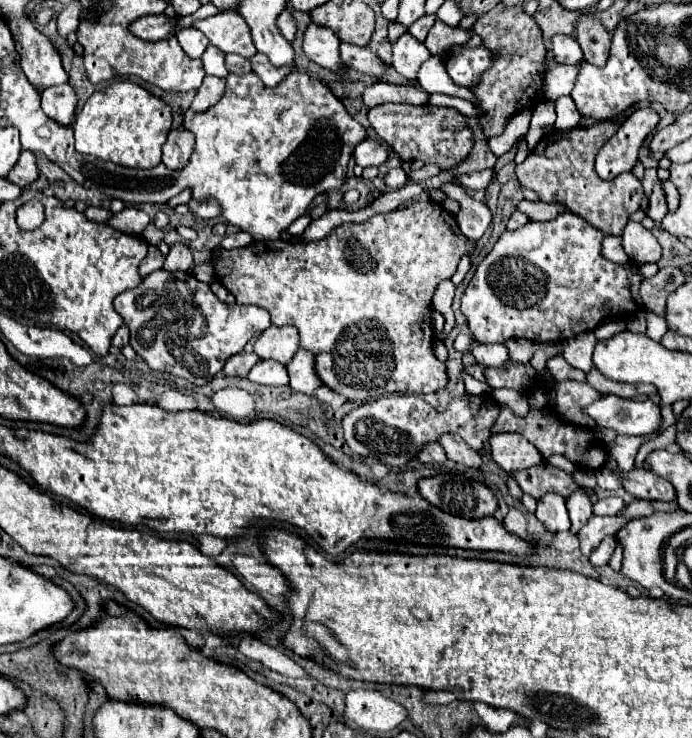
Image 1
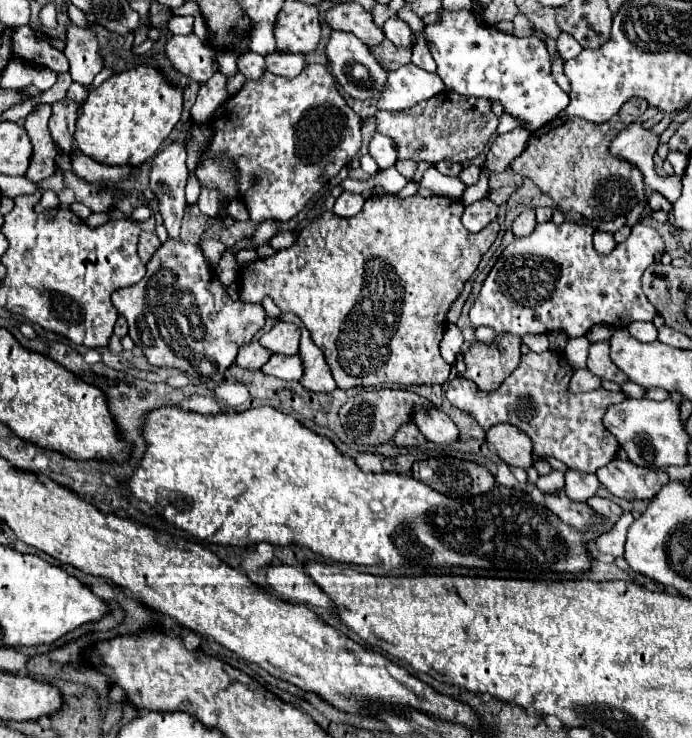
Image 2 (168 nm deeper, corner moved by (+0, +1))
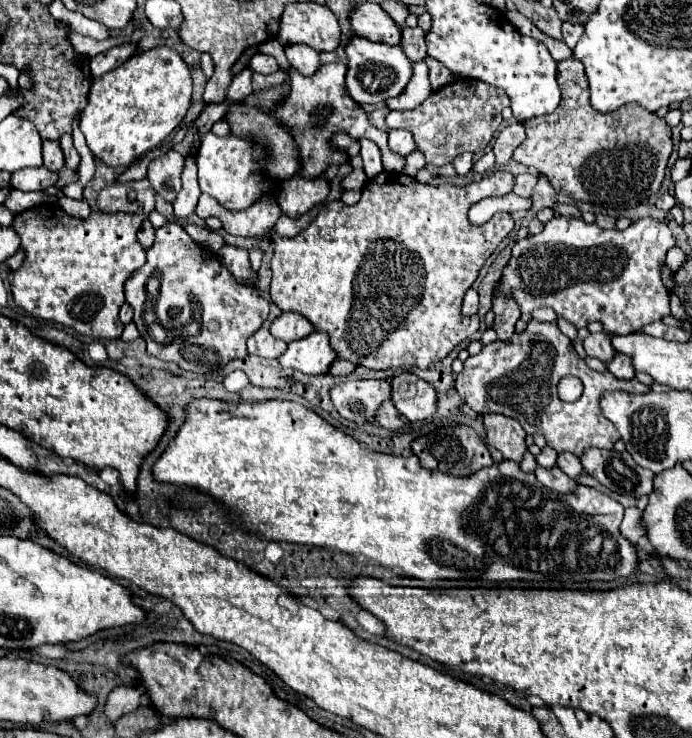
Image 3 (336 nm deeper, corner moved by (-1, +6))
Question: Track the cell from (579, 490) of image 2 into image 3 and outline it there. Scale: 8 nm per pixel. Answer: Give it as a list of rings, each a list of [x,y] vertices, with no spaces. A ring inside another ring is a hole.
[[[563,453],[563,455],[559,455],[557,465],[559,465],[561,471],[563,471],[567,477],[571,477],[571,479],[577,479],[577,477],[581,475],[581,471],[583,471],[581,461],[579,461],[573,453]]]

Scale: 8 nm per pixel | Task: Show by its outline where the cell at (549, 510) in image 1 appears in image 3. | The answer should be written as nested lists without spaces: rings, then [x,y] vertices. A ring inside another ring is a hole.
[[[545,447],[539,455],[537,455],[537,465],[543,469],[551,469],[557,467],[557,453],[551,447]]]

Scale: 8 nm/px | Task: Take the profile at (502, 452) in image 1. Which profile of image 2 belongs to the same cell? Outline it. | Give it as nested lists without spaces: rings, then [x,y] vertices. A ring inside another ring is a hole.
[[[498,424],[486,432],[488,444],[494,448],[500,460],[508,466],[528,468],[532,464],[532,442],[530,438],[512,424]]]

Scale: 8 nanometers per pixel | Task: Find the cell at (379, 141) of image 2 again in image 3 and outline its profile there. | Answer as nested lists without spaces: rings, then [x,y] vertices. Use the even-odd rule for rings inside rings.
[[[393,129],[393,131],[389,131],[389,149],[397,155],[407,155],[407,153],[415,151],[415,141],[413,141],[411,133],[407,133],[403,129]]]

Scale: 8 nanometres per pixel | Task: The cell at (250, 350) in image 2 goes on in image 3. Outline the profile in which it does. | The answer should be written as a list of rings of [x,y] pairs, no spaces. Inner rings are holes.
[[[265,327],[255,331],[247,341],[249,355],[257,355],[257,357],[265,357],[265,359],[277,359],[283,353],[283,349],[287,349],[287,343],[275,339],[269,333],[269,329],[265,329]]]

